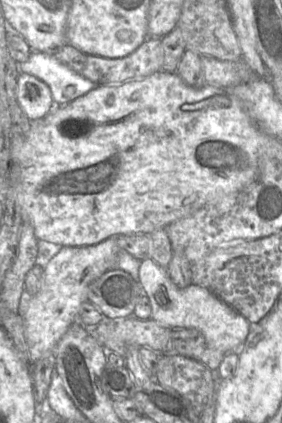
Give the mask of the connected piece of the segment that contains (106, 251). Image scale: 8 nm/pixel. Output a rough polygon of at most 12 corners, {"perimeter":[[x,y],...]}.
{"perimeter":[[117,237],[62,246],[18,313],[29,364],[54,352],[90,284],[116,269]]}

